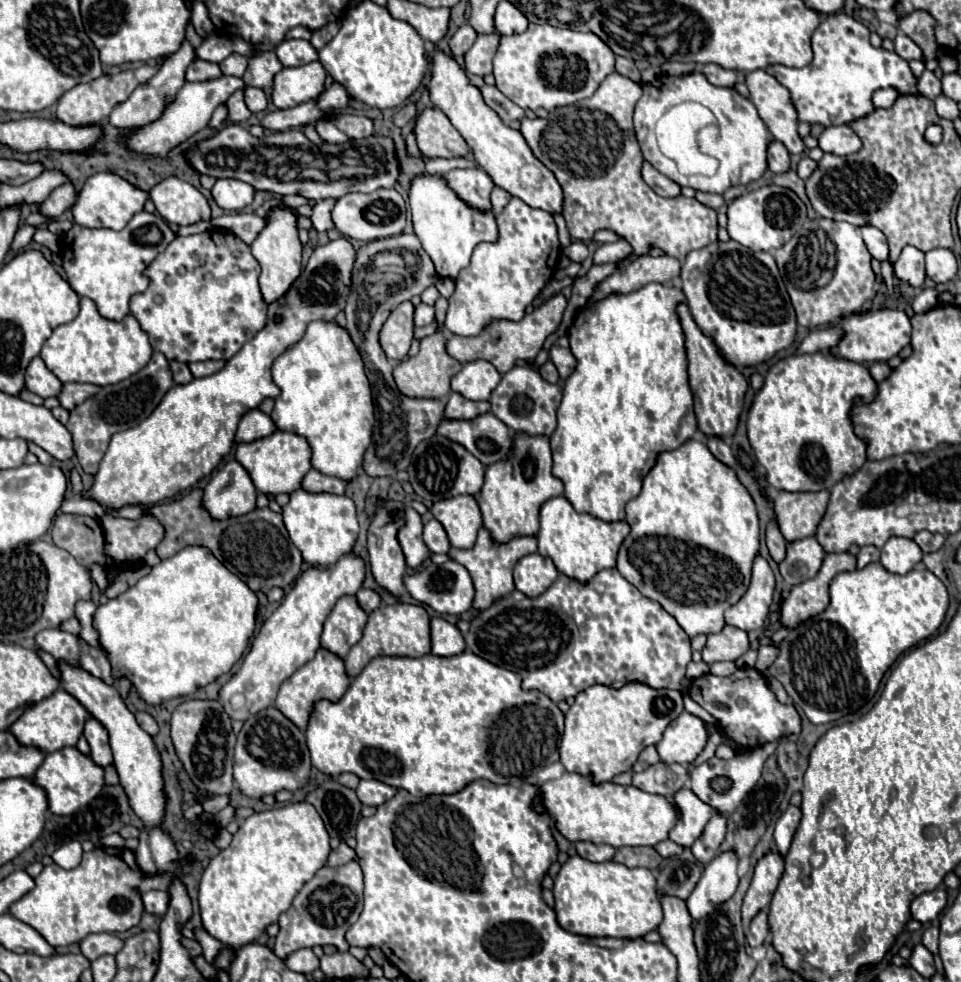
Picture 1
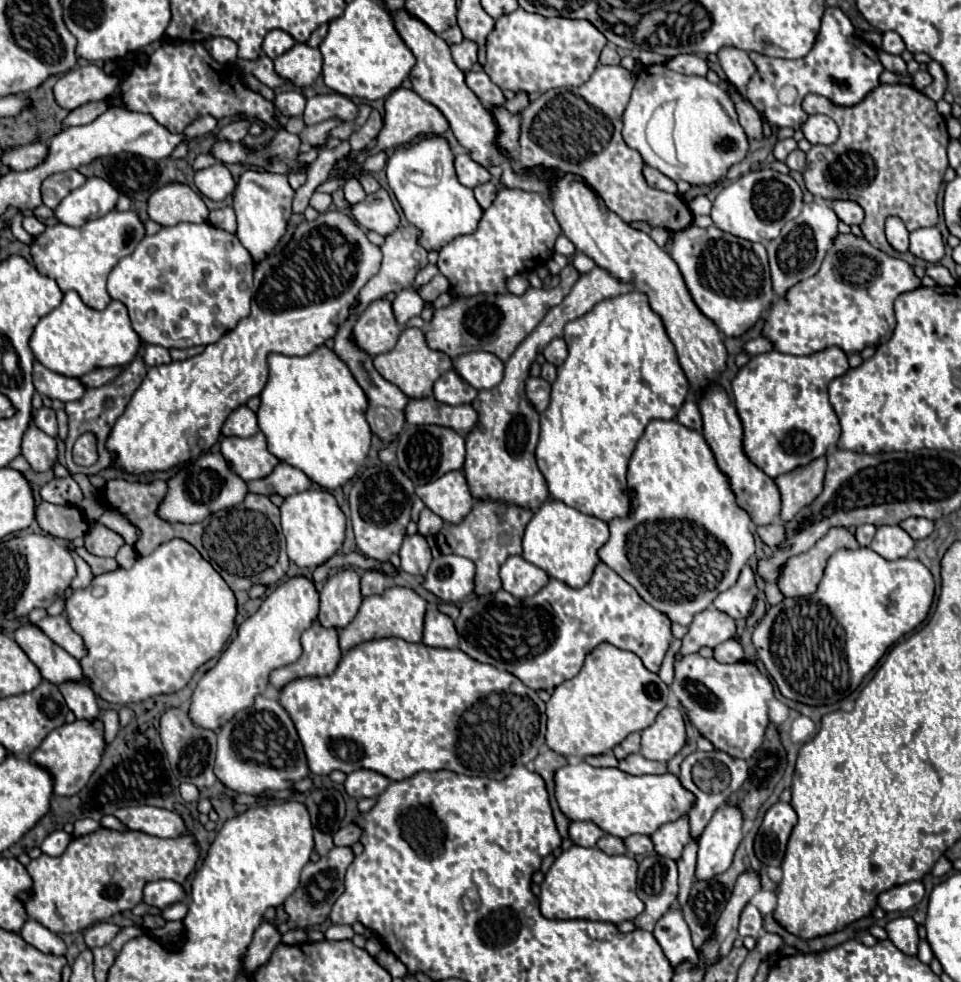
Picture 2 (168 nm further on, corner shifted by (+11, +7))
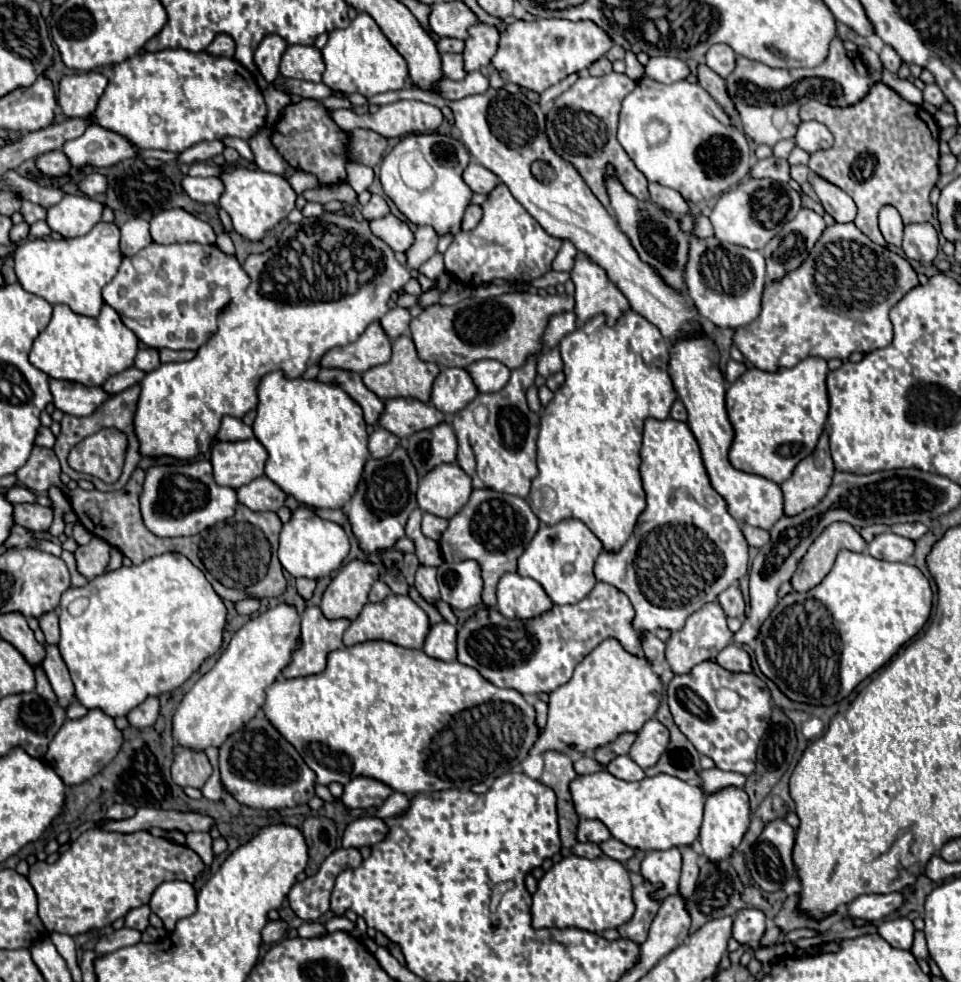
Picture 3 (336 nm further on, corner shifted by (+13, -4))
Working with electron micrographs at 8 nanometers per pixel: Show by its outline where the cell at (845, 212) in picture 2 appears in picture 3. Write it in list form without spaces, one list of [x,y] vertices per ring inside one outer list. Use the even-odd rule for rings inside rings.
[[[811,174],[811,186],[815,188],[825,212],[831,214],[835,218],[835,222],[849,224],[855,220],[857,206],[841,188],[837,188],[835,184],[831,184],[815,174]]]

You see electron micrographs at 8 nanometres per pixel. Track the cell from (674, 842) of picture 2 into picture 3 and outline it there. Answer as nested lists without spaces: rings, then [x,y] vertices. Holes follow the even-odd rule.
[[[677,846],[669,850],[653,850],[641,862],[641,876],[649,882],[661,882],[663,892],[657,892],[655,898],[663,900],[677,892],[681,876],[681,850]]]

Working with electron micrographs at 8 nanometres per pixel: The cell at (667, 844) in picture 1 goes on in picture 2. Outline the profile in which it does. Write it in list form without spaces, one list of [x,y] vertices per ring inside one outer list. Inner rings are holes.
[[[645,835],[627,837],[627,839],[623,839],[623,843],[625,843],[625,849],[627,849],[629,855],[649,855],[649,853],[653,853],[653,843]]]

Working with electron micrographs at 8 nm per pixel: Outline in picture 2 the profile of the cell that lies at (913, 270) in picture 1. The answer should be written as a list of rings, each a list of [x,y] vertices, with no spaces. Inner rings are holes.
[[[895,215],[887,217],[885,235],[887,235],[887,241],[893,245],[895,251],[905,253],[909,249],[909,231],[899,217],[895,217]]]

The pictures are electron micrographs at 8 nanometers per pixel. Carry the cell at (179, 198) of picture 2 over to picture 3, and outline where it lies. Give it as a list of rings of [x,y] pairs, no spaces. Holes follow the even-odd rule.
[[[183,208],[163,210],[157,216],[153,216],[151,238],[157,244],[173,244],[183,240],[199,244],[215,244],[213,228]]]

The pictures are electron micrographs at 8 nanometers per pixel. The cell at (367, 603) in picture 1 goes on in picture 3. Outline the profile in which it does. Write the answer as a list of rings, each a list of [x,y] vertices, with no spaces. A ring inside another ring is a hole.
[[[377,580],[373,586],[371,586],[371,592],[369,592],[369,602],[381,602],[385,596],[389,596],[391,590],[385,582]]]

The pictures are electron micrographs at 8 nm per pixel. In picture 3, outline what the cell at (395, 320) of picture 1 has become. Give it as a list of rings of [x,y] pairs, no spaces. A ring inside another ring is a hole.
[[[379,322],[367,326],[359,340],[337,346],[321,358],[321,366],[343,368],[351,372],[365,372],[373,366],[381,366],[391,358],[391,340]]]

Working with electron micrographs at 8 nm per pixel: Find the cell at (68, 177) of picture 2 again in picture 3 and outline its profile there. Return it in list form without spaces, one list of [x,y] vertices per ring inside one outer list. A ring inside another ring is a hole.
[[[89,174],[89,176],[85,176],[83,182],[79,182],[77,186],[79,186],[79,190],[81,190],[85,196],[93,198],[93,196],[97,196],[97,194],[103,194],[103,188],[107,188],[107,180],[103,180],[101,174]]]

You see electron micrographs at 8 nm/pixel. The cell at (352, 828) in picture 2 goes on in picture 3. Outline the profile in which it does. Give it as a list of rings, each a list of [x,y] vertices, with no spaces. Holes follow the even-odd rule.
[[[359,818],[355,822],[351,822],[345,828],[343,834],[343,848],[363,848],[363,846],[373,846],[379,840],[383,840],[387,828],[383,824],[381,818]]]

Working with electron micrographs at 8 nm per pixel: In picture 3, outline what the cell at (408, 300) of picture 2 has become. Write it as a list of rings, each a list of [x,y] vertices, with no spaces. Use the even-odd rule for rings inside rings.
[[[393,308],[389,310],[383,318],[381,318],[381,326],[385,330],[385,334],[395,340],[399,338],[401,334],[405,334],[409,330],[409,322],[411,322],[411,314],[407,308]]]

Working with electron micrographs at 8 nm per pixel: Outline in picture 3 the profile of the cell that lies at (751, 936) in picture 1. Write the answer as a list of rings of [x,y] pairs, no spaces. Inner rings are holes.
[[[757,908],[739,910],[733,920],[733,938],[739,944],[759,942],[765,934],[765,916]]]

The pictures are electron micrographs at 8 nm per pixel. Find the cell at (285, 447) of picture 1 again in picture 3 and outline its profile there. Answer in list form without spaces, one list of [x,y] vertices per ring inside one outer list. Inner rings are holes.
[[[259,440],[215,442],[211,446],[211,464],[215,482],[221,486],[241,488],[265,474],[267,450]]]

